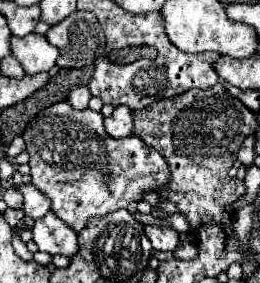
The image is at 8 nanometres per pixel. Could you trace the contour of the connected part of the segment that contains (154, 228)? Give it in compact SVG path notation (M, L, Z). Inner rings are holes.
M146 225L144 233L152 241L152 247L156 251L174 251L180 245L178 233L170 227L158 227L158 225Z

